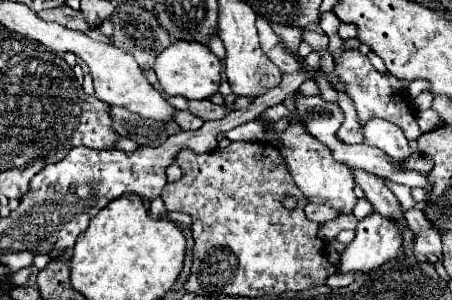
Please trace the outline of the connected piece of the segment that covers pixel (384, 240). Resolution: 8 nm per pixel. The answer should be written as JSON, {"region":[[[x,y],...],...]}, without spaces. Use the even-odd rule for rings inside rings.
{"region":[[[372,213],[358,223],[356,237],[340,253],[338,273],[368,273],[372,269],[378,269],[386,261],[392,261],[400,253],[400,247],[402,247],[402,237],[398,225],[394,221],[380,217],[378,213]]]}

